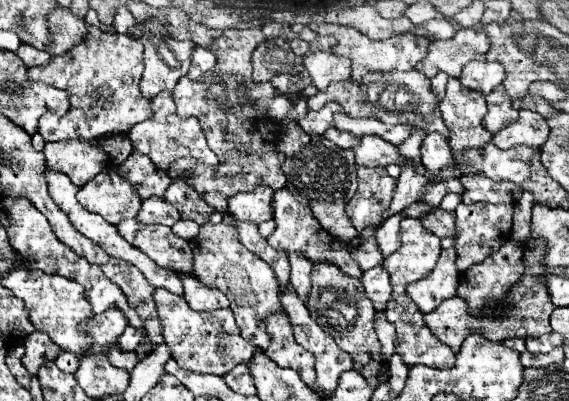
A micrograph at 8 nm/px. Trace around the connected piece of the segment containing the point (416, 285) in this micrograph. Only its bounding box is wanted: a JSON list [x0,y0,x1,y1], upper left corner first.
[406,248,458,314]

